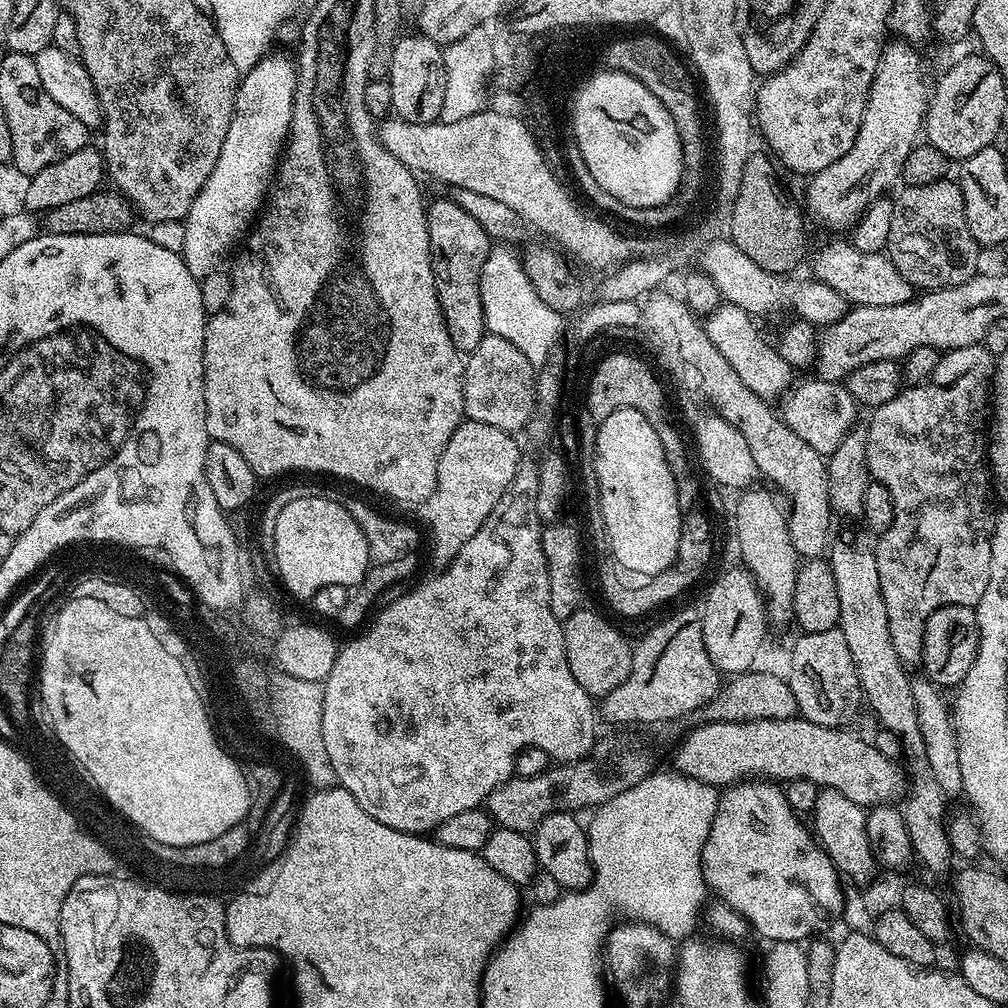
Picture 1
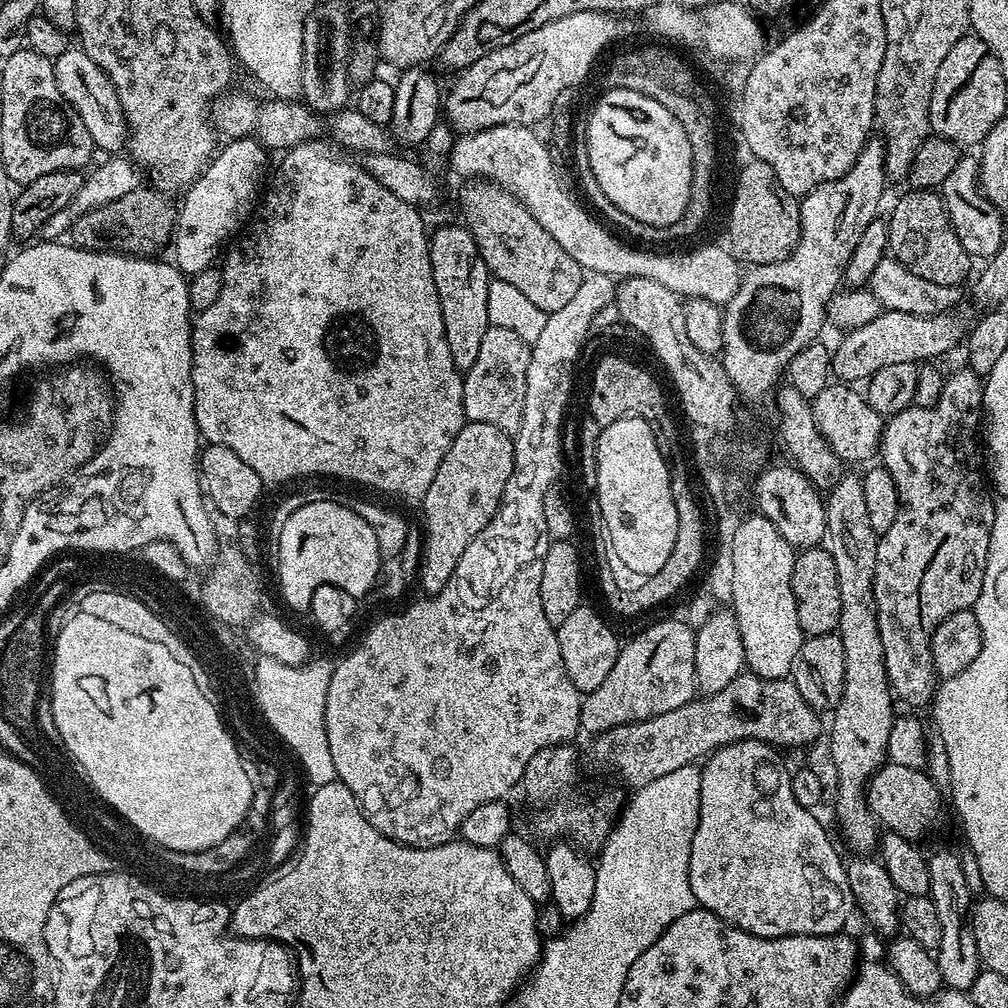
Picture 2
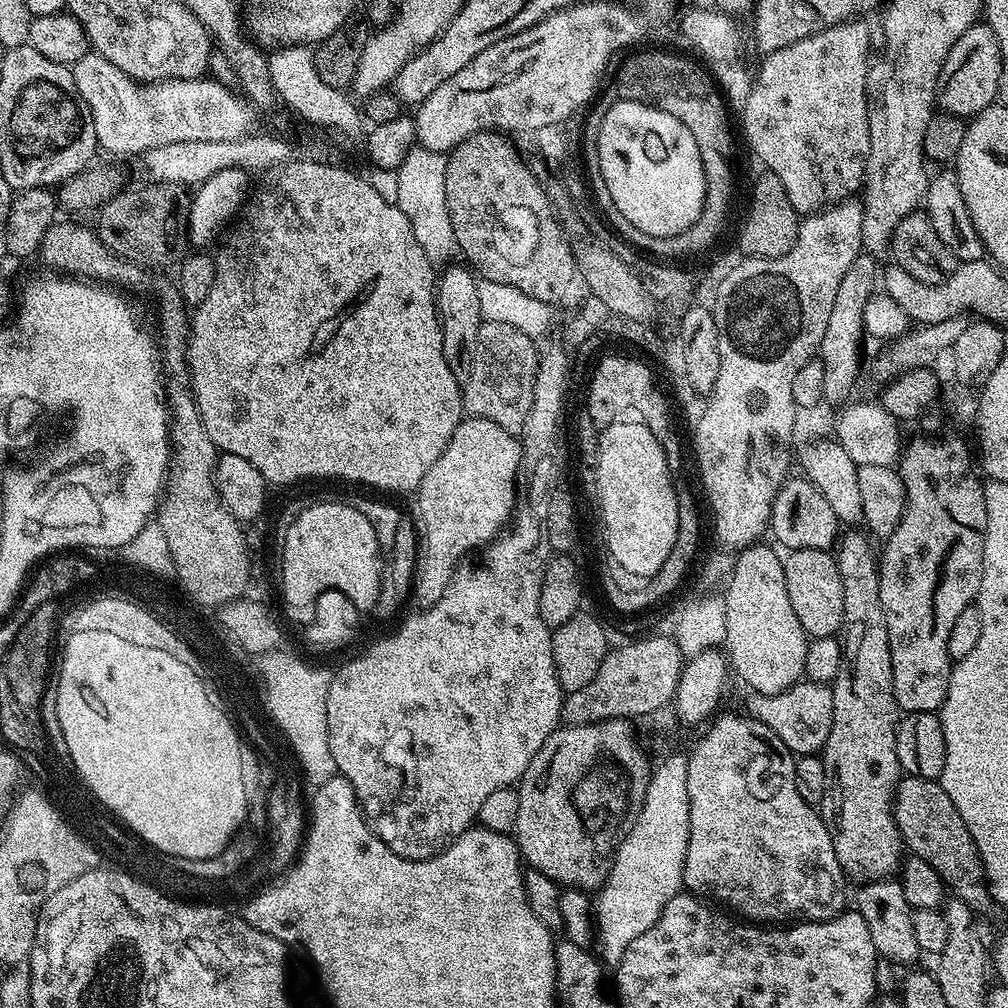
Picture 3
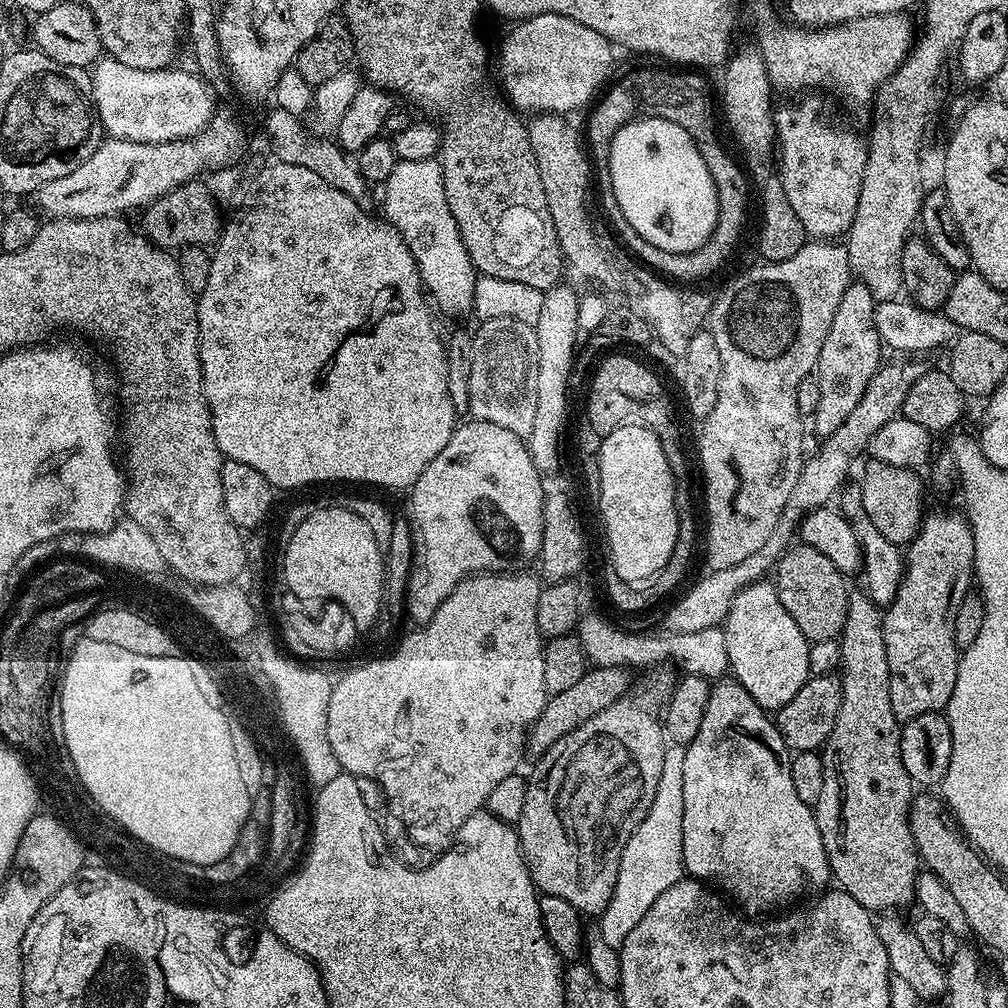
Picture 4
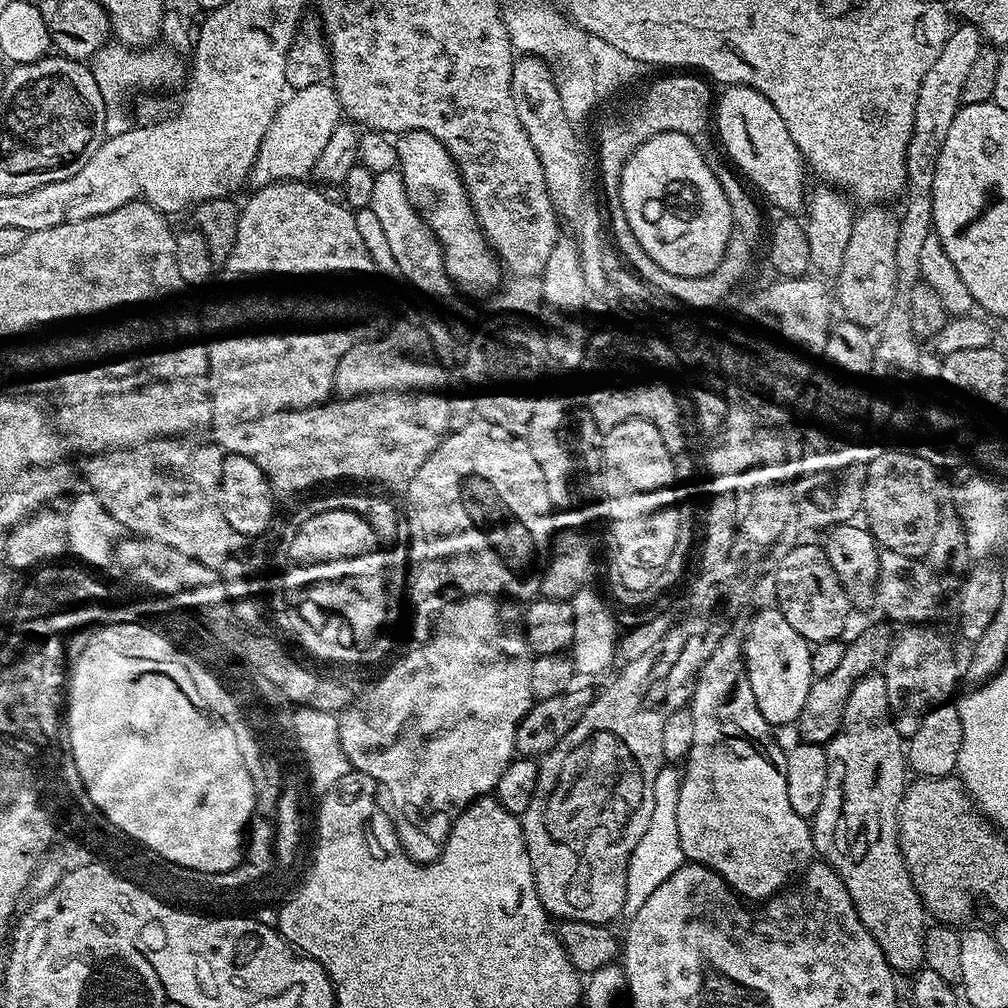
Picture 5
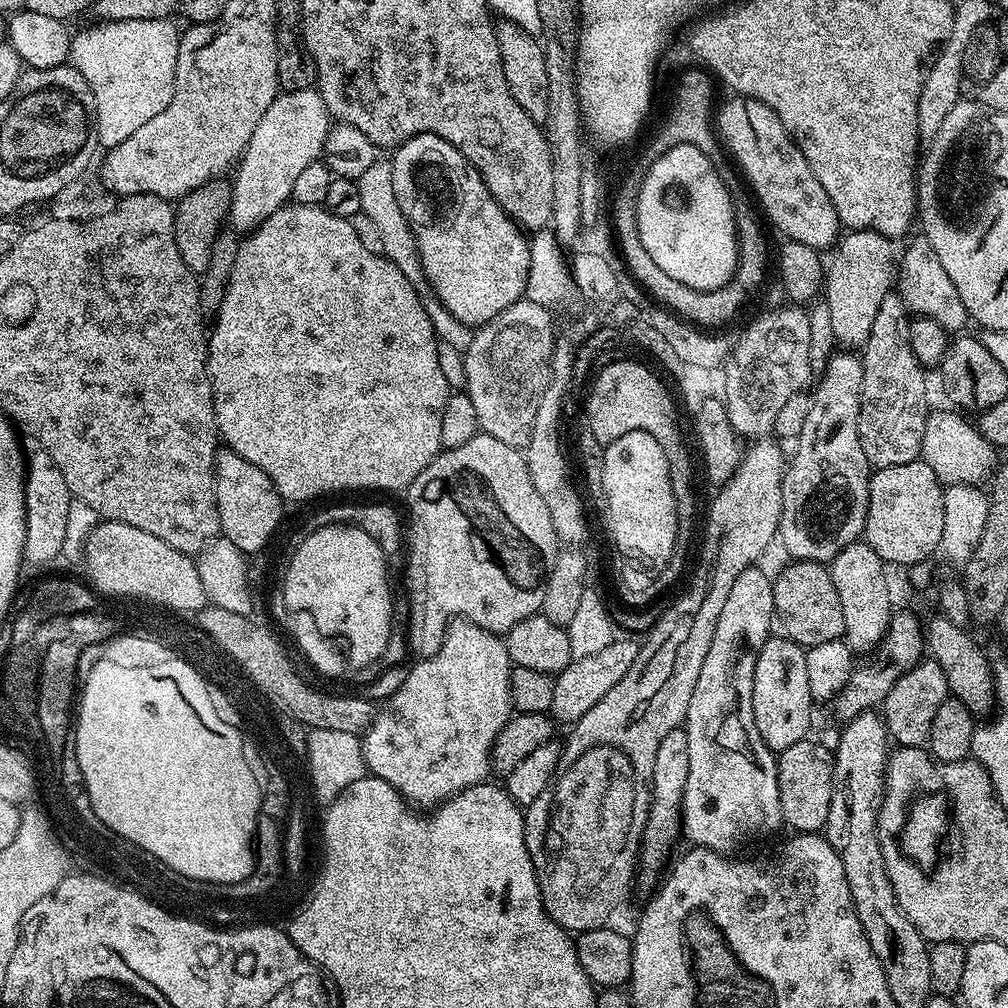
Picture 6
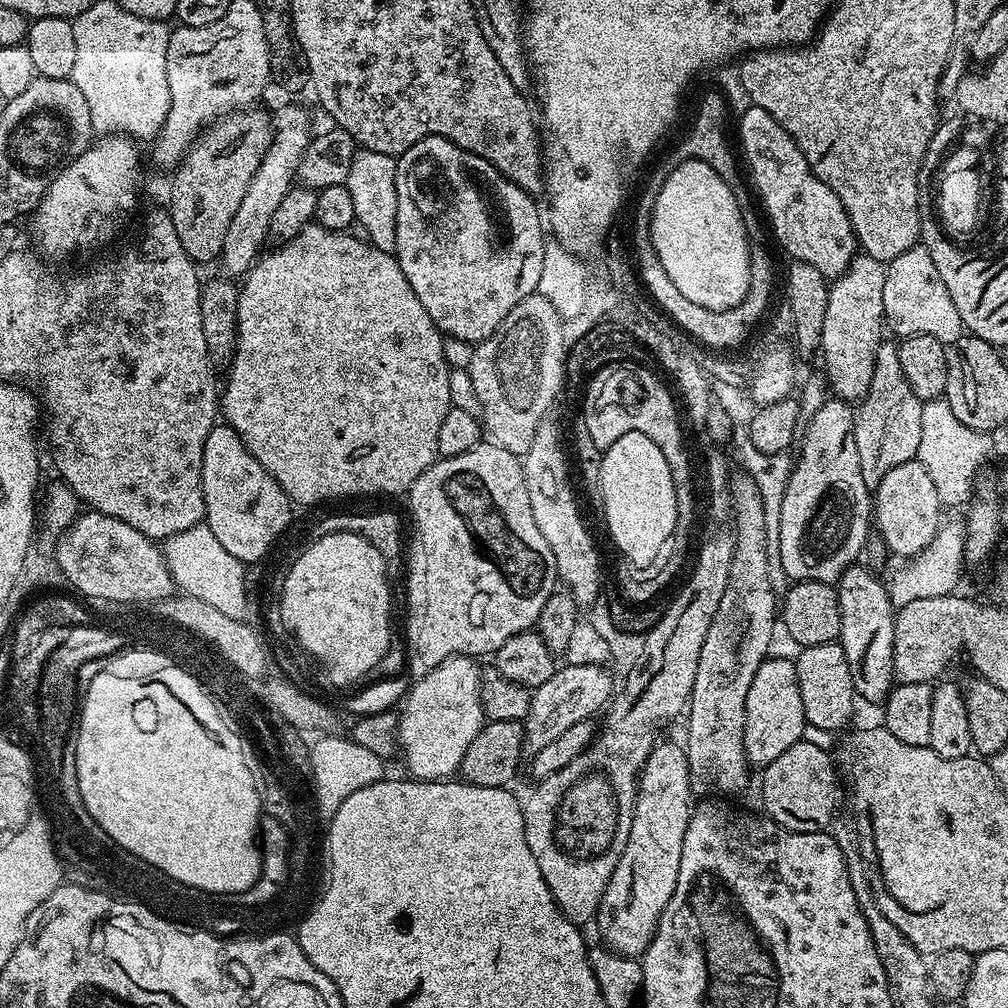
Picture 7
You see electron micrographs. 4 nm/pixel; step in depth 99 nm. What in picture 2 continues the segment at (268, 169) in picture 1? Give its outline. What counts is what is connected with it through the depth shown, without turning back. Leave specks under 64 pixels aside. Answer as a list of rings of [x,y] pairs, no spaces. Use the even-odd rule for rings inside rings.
[[[232,138],[227,143],[225,148],[223,145],[213,155],[204,174],[187,188],[182,196],[184,201],[179,201],[178,204],[174,233],[174,263],[188,278],[213,267],[225,245],[249,223],[266,180],[264,167],[268,164],[269,149],[255,138]]]

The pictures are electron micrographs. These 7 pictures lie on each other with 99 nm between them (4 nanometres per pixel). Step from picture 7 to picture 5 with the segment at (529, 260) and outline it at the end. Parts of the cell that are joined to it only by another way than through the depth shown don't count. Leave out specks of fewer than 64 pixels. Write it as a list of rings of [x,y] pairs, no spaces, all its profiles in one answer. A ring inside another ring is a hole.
[[[410,130],[403,133],[395,141],[395,146],[398,171],[406,186],[406,194],[412,205],[420,211],[423,219],[432,227],[434,235],[440,240],[440,245],[444,251],[444,261],[453,281],[463,291],[465,288],[468,292],[485,292],[488,294],[499,289],[502,283],[500,257],[496,255],[495,249],[489,246],[488,239],[485,238],[483,230],[480,229],[480,223],[472,209],[464,179],[460,177],[460,171],[456,169],[456,161],[446,150],[446,146],[442,146],[442,142],[438,142],[438,138],[434,138],[434,134],[426,134],[426,130]]]

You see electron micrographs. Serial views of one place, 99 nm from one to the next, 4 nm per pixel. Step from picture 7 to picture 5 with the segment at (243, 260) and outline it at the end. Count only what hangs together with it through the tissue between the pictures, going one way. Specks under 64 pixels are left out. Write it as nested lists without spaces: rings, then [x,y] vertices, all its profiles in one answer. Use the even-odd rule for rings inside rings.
[[[331,83],[295,89],[281,103],[276,116],[270,122],[247,183],[261,188],[273,184],[276,180],[304,180],[307,172],[309,175],[315,169],[318,154],[322,154],[330,134],[334,134],[334,126],[338,126],[341,122],[340,100]]]

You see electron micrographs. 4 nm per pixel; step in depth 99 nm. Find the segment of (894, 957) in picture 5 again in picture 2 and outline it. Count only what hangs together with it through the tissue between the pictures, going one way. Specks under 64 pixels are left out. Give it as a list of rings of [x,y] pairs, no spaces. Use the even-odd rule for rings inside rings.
[[[841,475],[834,487],[827,489],[826,530],[824,540],[828,552],[834,558],[834,570],[838,570],[838,594],[842,594],[842,614],[838,635],[842,650],[846,654],[846,678],[842,698],[831,713],[832,733],[828,736],[828,752],[832,755],[832,768],[836,771],[836,820],[840,823],[840,832],[844,840],[853,848],[853,853],[868,854],[878,844],[878,821],[868,809],[866,789],[873,774],[888,760],[890,726],[894,719],[892,704],[894,697],[888,685],[886,662],[882,654],[882,634],[878,630],[878,614],[874,598],[874,566],[878,562],[878,533],[870,526],[870,517],[866,515],[866,501],[862,494],[860,476]]]

